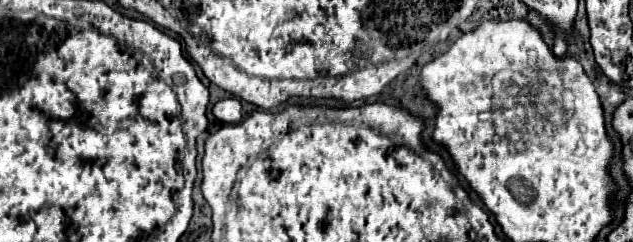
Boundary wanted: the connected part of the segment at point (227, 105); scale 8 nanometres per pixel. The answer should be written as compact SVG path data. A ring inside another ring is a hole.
M223 98L213 106L213 116L225 124L241 120L241 102L237 98Z

